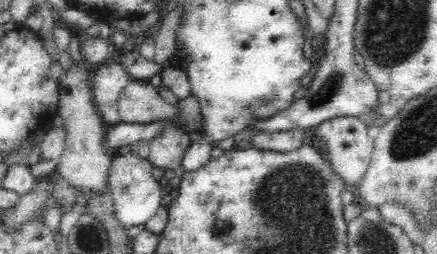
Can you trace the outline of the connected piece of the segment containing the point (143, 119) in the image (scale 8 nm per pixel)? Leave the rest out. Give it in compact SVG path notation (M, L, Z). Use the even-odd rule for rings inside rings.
M132 79L117 99L121 122L148 124L158 120L178 121L176 104L166 102L157 87L148 81Z

